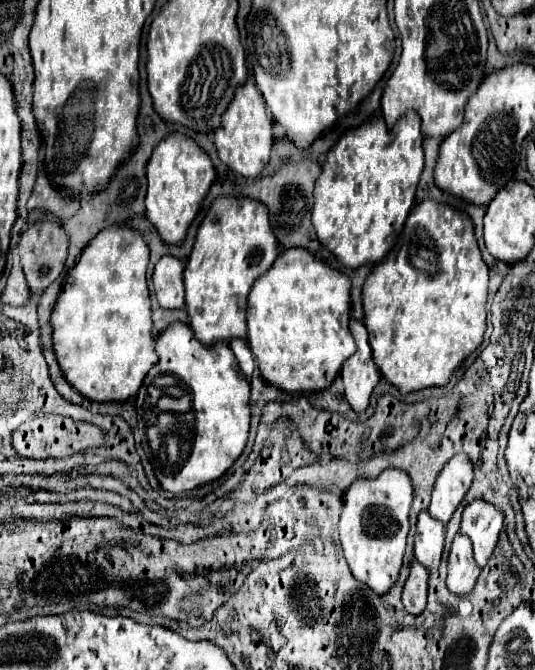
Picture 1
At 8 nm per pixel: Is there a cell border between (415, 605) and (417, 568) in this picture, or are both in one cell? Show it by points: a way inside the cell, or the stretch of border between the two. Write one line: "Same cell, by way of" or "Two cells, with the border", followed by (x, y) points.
Same cell, by way of (422, 590)

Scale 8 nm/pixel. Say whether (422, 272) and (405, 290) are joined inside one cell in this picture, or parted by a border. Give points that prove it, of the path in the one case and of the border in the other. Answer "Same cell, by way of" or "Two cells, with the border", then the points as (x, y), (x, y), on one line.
Same cell, by way of (416, 290)

